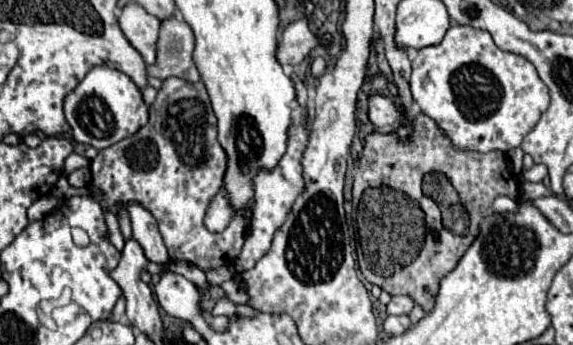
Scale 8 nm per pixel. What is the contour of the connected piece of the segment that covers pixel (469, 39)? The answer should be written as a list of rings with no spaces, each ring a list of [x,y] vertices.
[[[451,23],[441,43],[419,49],[413,61],[411,93],[421,111],[437,121],[437,125],[449,135],[457,149],[471,149],[481,153],[507,153],[519,147],[523,137],[537,125],[539,117],[549,107],[549,89],[539,79],[533,63],[521,55],[501,51],[487,31],[461,23]]]

